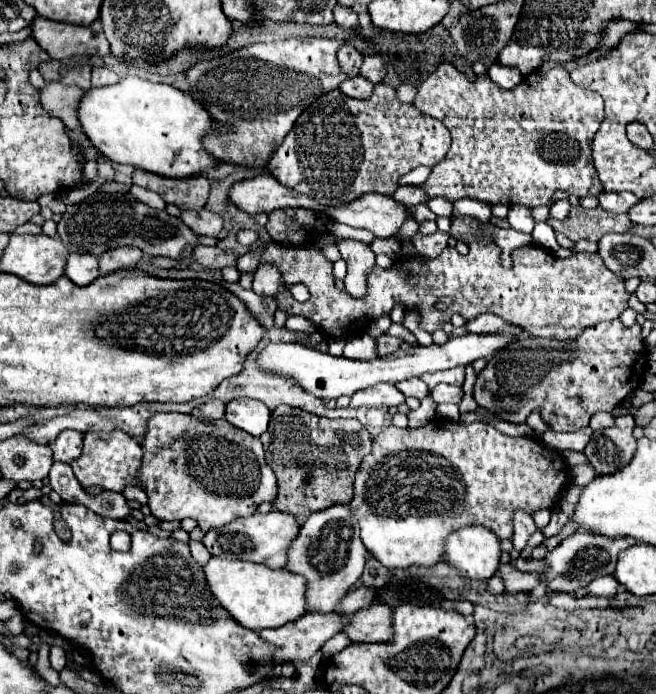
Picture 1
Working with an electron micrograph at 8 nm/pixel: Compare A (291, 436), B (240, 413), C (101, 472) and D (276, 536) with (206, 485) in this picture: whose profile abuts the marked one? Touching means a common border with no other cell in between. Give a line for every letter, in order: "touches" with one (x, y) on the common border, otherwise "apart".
A: touches (270, 466)
B: touches (239, 428)
C: touches (141, 463)
D: touches (231, 521)

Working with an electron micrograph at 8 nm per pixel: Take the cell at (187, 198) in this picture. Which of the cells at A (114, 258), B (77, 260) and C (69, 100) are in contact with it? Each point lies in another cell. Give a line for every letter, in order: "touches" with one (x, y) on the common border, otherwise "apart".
A: apart
B: apart
C: apart

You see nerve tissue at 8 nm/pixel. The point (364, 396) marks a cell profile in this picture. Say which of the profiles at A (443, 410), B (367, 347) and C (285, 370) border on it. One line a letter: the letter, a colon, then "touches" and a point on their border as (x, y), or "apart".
A: apart
B: apart
C: touches (374, 385)

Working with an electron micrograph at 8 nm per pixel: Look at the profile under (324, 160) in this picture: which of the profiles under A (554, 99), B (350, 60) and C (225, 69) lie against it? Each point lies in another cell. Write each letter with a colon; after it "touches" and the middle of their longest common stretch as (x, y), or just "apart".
A: touches (440, 122)
B: apart
C: touches (295, 121)

